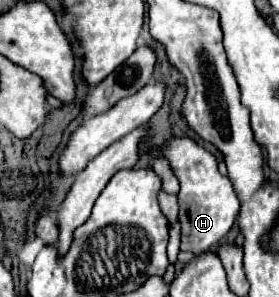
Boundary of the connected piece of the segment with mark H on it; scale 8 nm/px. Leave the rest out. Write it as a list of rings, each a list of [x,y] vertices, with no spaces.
[[[186,135],[170,137],[162,143],[162,147],[146,149],[146,155],[170,161],[172,171],[180,181],[180,195],[178,195],[178,205],[180,205],[178,221],[182,225],[180,251],[202,253],[212,245],[220,243],[220,239],[224,239],[232,229],[232,225],[236,223],[240,201],[230,179],[218,171],[216,157]]]

